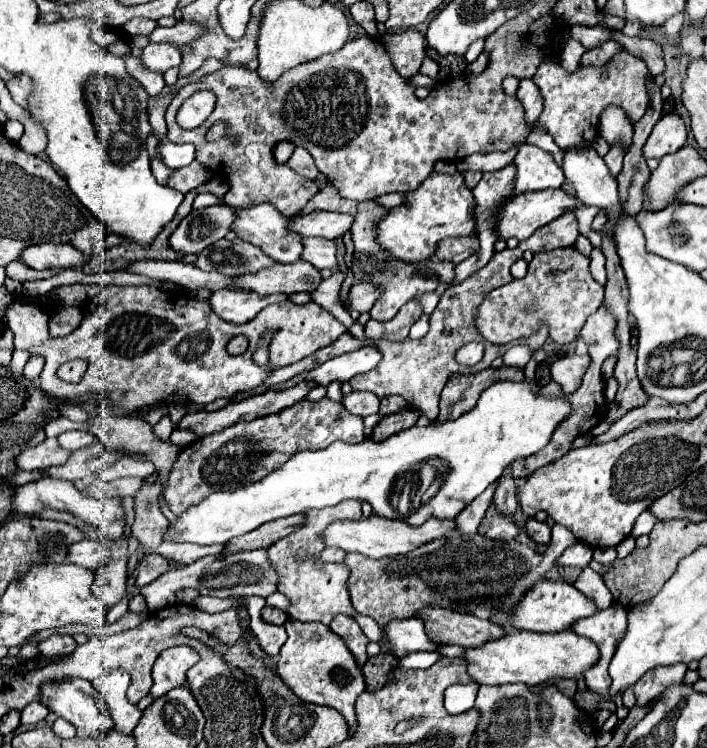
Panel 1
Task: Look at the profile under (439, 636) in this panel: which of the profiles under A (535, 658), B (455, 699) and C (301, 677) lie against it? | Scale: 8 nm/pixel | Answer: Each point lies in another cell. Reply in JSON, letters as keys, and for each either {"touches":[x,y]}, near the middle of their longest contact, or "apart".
{"A":{"touches":[487,640]},"B":"apart","C":"apart"}

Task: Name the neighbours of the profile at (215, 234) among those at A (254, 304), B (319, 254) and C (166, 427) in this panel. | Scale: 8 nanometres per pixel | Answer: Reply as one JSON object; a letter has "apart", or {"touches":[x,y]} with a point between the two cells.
{"A":"apart","B":"apart","C":"apart"}

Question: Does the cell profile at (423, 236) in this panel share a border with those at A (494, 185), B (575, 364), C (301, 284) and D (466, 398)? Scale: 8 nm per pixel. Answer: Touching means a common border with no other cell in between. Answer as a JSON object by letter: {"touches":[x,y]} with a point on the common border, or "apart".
{"A":{"touches":[473,210]},"B":"apart","C":"apart","D":"apart"}

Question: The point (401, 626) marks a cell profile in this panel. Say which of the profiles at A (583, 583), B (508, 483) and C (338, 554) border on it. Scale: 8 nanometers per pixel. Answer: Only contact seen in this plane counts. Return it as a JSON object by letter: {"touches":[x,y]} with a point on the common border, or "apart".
{"A":"apart","B":"apart","C":"apart"}

